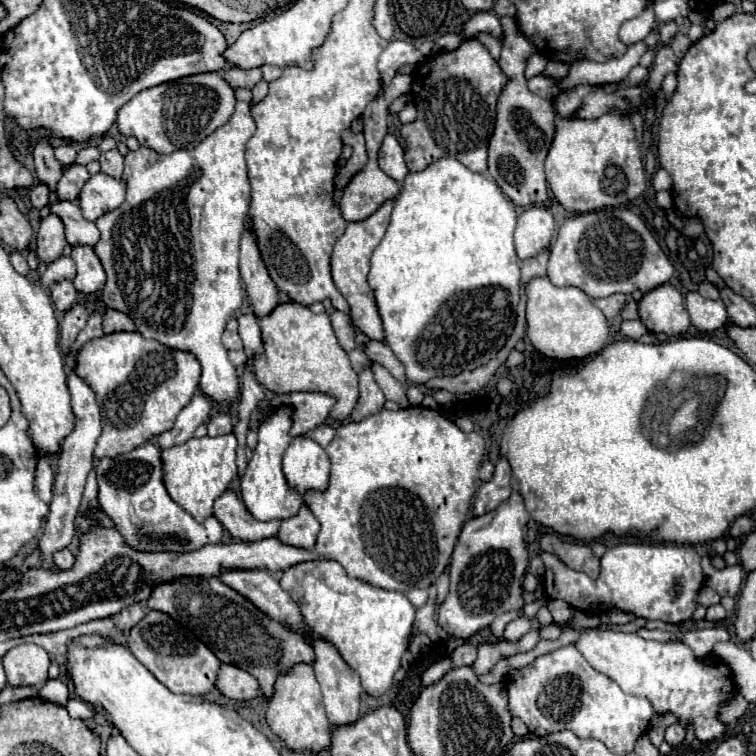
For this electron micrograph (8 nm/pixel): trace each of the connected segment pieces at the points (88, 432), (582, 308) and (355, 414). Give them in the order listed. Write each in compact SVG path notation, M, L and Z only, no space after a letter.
M68 354L66 356L66 366L68 366L68 390L72 396L72 412L74 412L74 428L72 432L64 438L62 448L60 448L60 456L56 462L56 480L54 480L54 498L50 504L50 514L44 526L44 532L38 540L38 550L42 554L44 560L44 568L54 570L54 560L52 560L52 552L60 552L60 548L66 548L72 538L74 538L74 518L78 514L80 508L80 500L82 500L82 492L84 492L84 484L86 484L86 476L88 472L94 468L94 460L92 460L92 450L96 446L96 440L100 436L100 408L96 404L94 392L72 372L74 366L74 358L76 354Z
M534 278L526 286L528 306L526 306L526 318L528 318L528 338L536 350L540 350L548 358L556 360L570 360L570 358L590 358L600 348L608 344L610 328L608 320L598 310L592 300L580 290L580 288L558 288L548 278Z
M368 368L368 370L360 372L360 398L358 398L356 408L350 414L352 422L360 422L360 420L368 418L370 414L380 412L384 408L384 402L386 402L386 398L372 376L372 370Z

